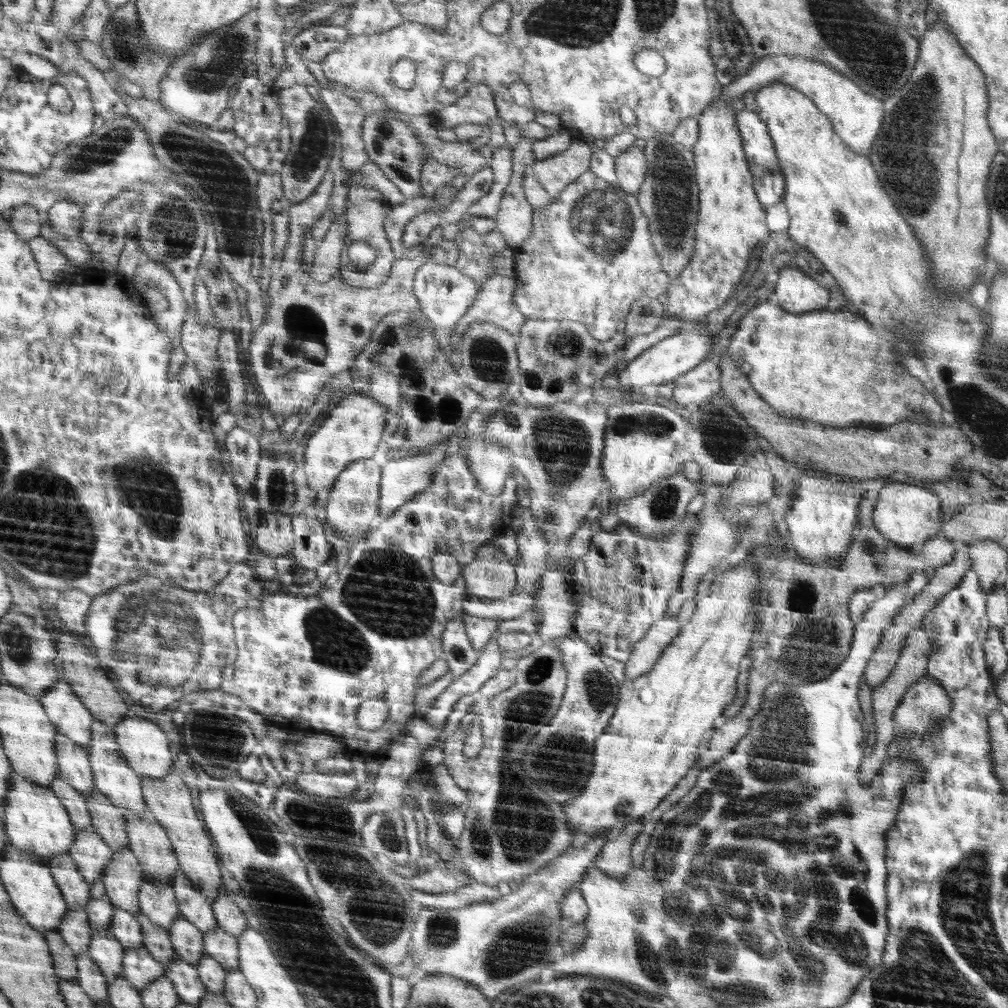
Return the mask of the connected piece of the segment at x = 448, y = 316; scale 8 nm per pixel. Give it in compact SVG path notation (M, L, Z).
M424 261L416 271L413 291L421 304L421 312L436 328L451 328L468 312L475 303L482 282L460 272L455 265Z

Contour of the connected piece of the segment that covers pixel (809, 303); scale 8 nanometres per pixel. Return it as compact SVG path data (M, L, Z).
M787 268L779 272L773 299L788 312L822 311L828 304L829 298L826 288L800 270Z

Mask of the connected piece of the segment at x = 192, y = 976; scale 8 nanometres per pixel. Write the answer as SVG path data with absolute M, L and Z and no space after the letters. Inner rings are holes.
M179 956L173 958L171 965L163 966L163 976L170 979L178 996L186 1004L197 1007L207 993L197 968Z

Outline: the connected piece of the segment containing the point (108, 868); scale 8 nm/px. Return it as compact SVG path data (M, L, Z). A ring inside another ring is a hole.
M128 847L113 851L103 870L102 883L114 907L126 910L132 916L141 913L138 892L144 884L143 872L135 854Z

